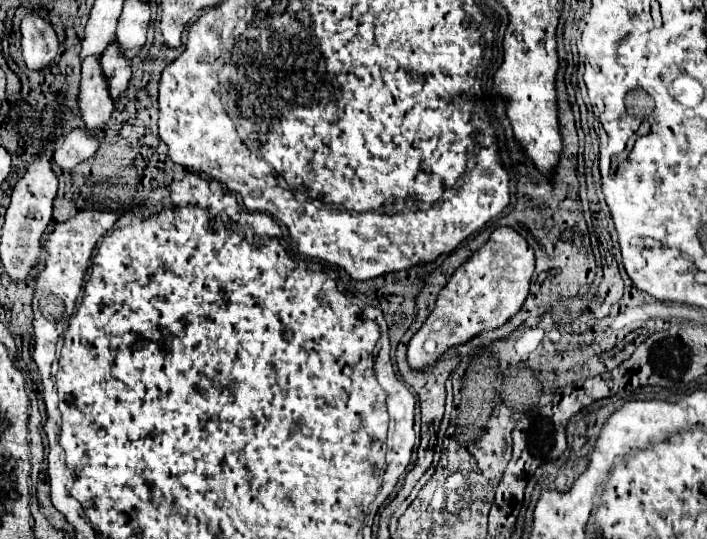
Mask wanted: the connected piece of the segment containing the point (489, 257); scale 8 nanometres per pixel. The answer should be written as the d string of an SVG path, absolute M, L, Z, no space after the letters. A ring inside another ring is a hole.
M498 227L490 239L464 263L458 267L458 271L448 279L448 283L444 285L444 289L440 291L438 299L436 299L436 307L430 313L426 323L422 325L422 329L412 337L412 341L408 343L407 359L408 363L414 369L424 369L426 365L432 365L438 361L438 357L448 349L466 343L474 335L478 335L480 331L488 331L488 329L496 329L502 327L512 315L516 315L528 295L528 285L530 285L530 277L534 271L534 251L532 247L520 239L520 233L516 233L510 227Z

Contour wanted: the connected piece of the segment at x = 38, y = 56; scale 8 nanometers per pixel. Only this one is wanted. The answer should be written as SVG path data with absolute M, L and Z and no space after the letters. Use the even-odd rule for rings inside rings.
M30 11L22 19L22 53L30 69L46 69L58 55L58 37L48 21L44 21L38 11Z

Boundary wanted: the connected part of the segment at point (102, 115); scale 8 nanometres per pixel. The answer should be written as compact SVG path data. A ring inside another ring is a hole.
M100 59L82 61L80 83L80 109L88 131L98 131L114 111L112 97L108 95L108 83L100 75Z

